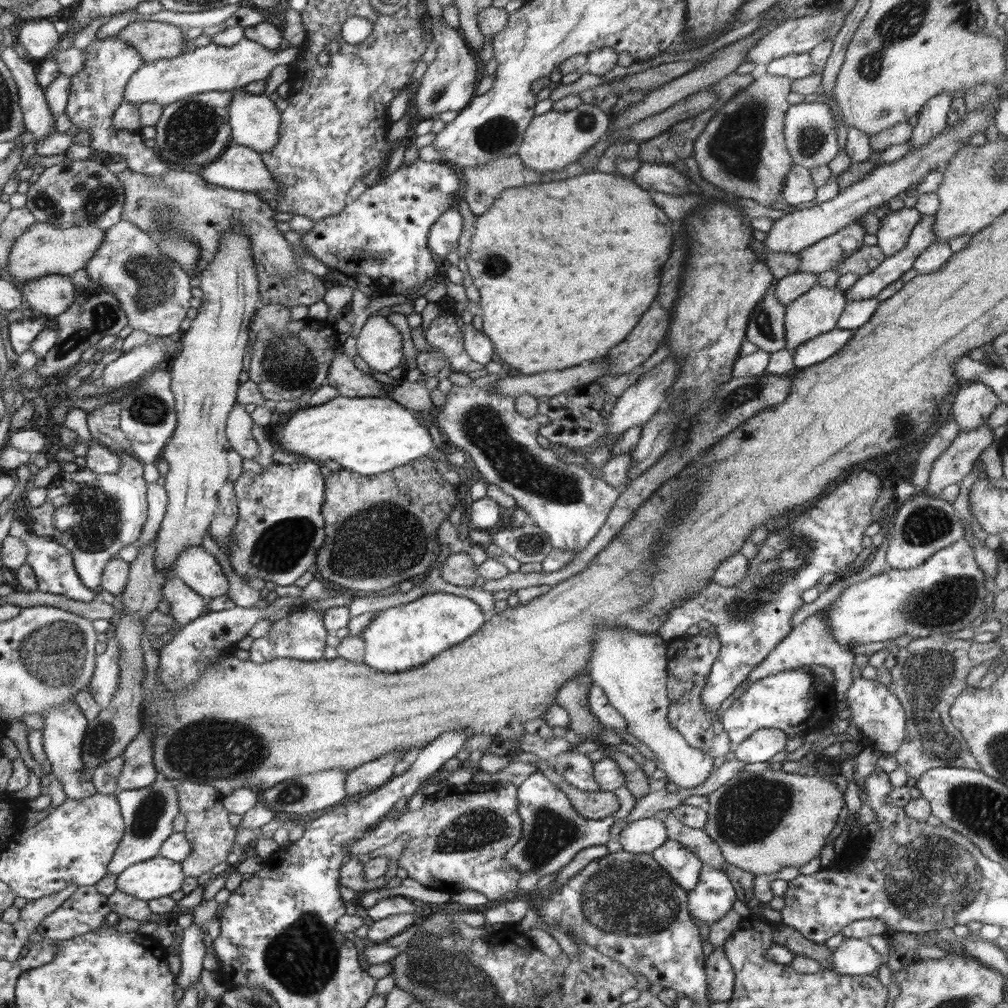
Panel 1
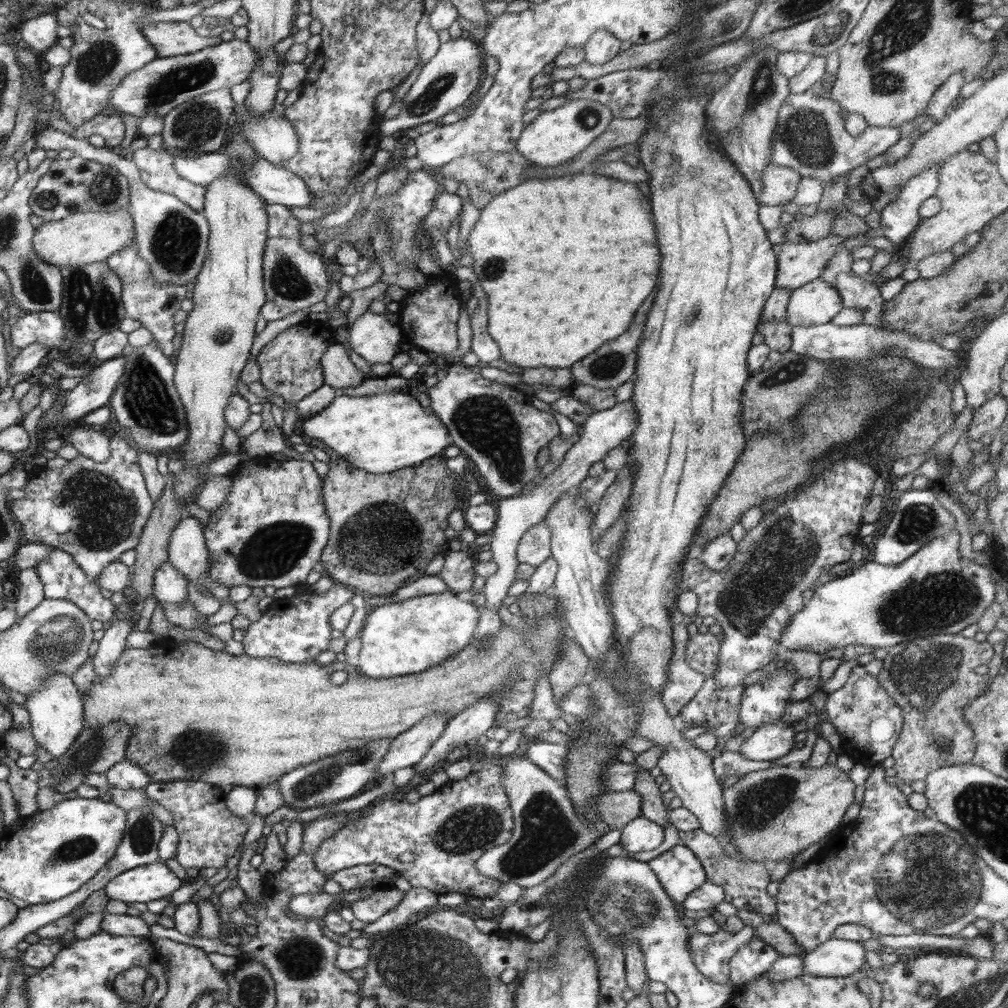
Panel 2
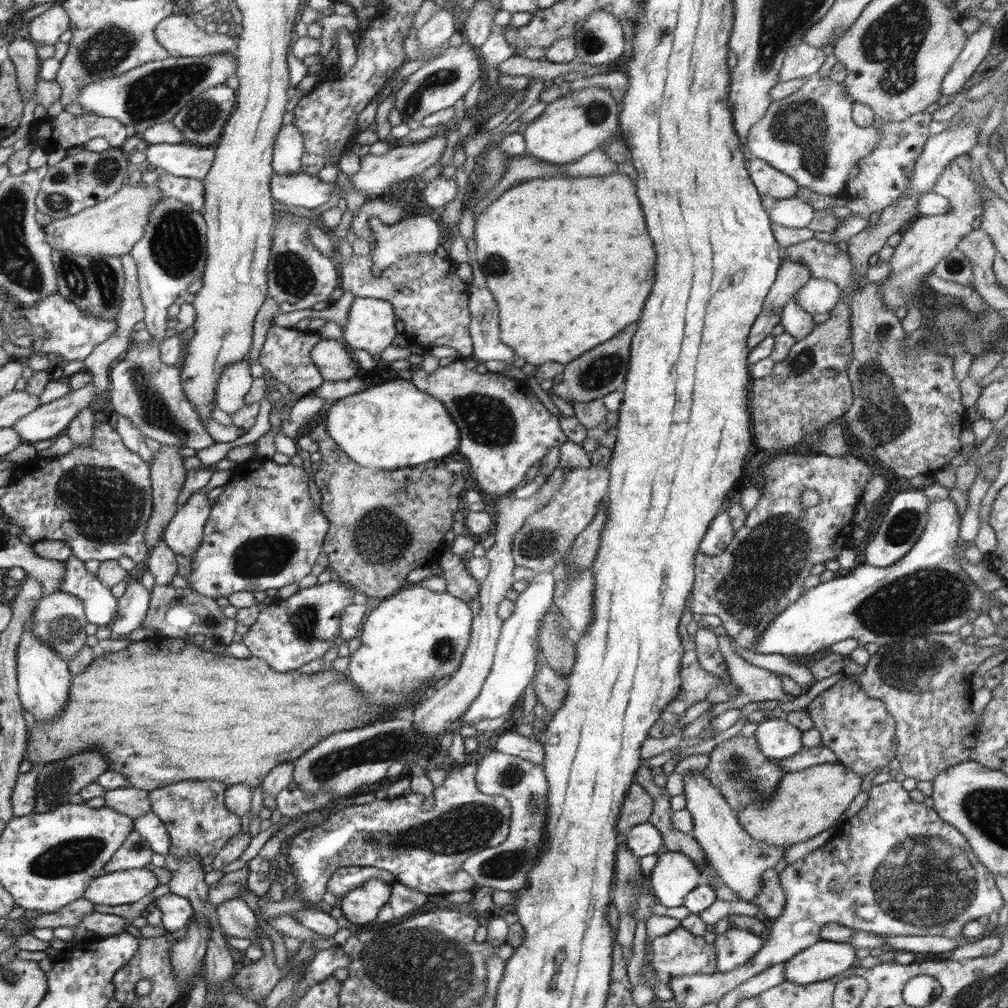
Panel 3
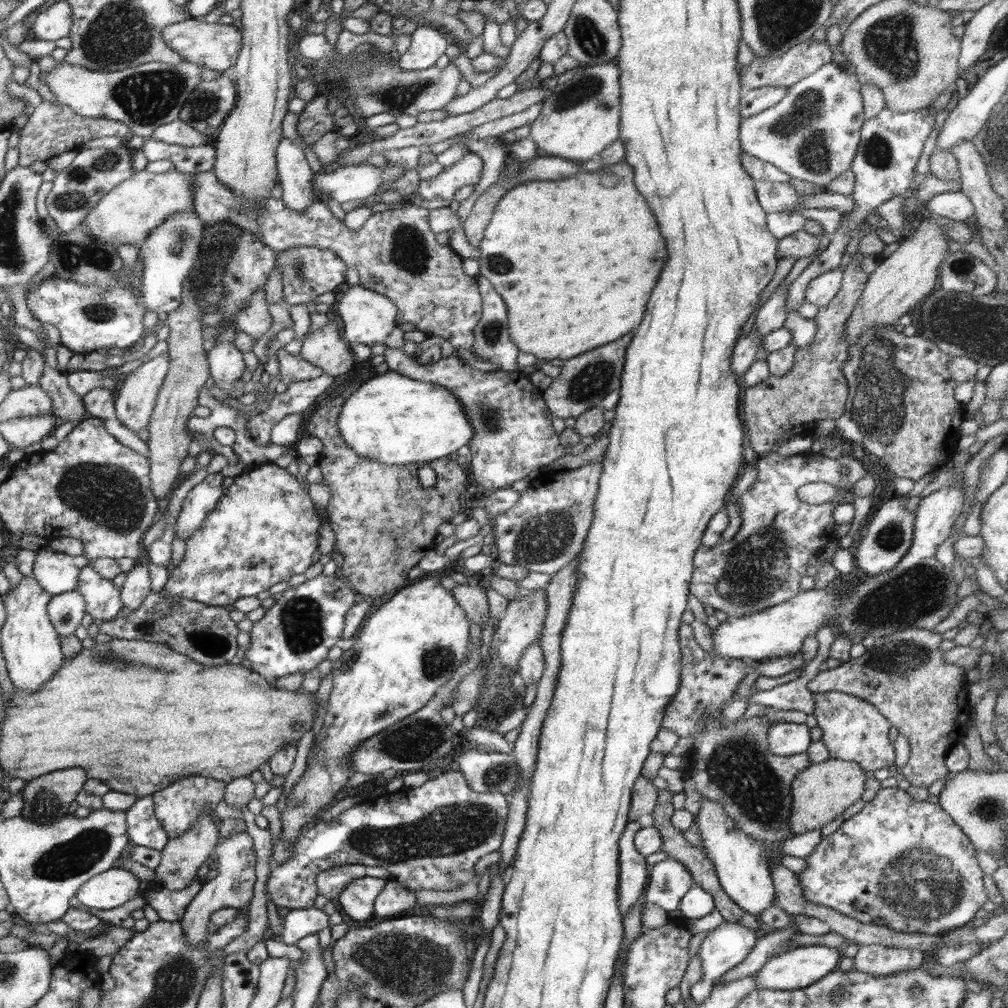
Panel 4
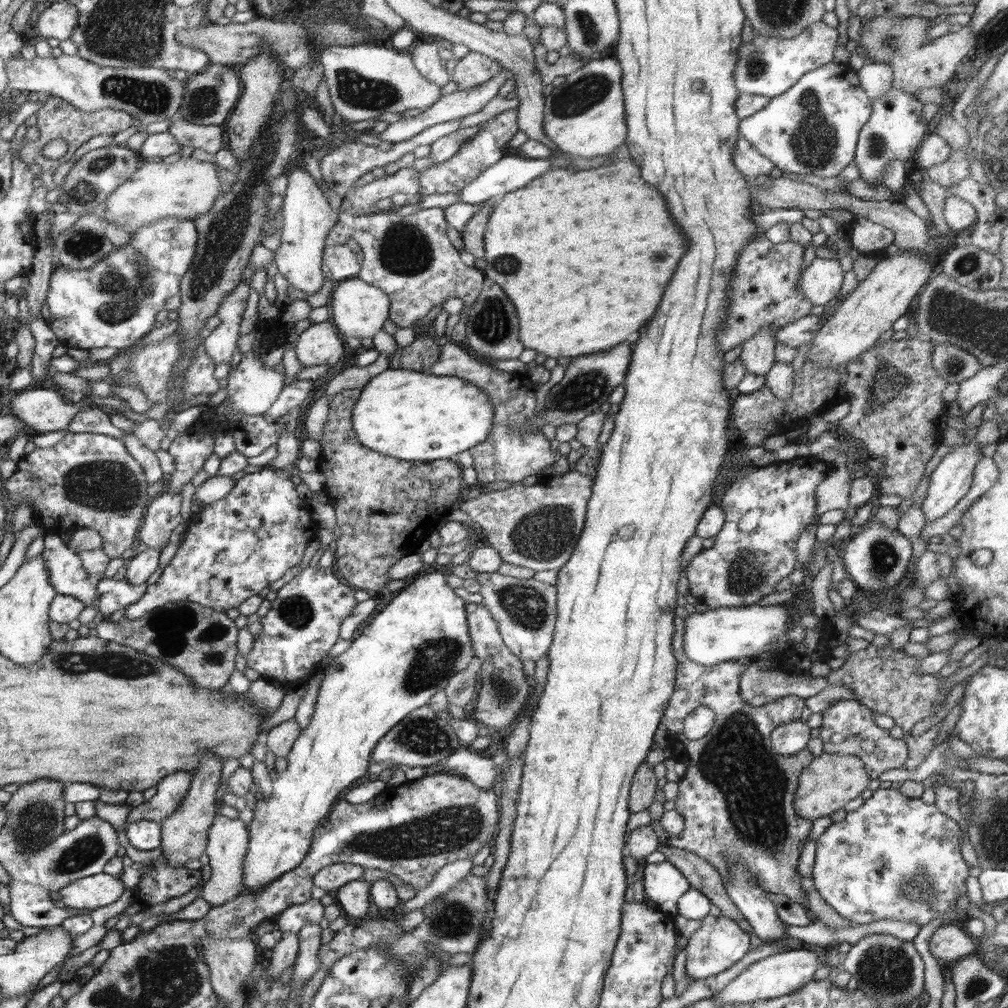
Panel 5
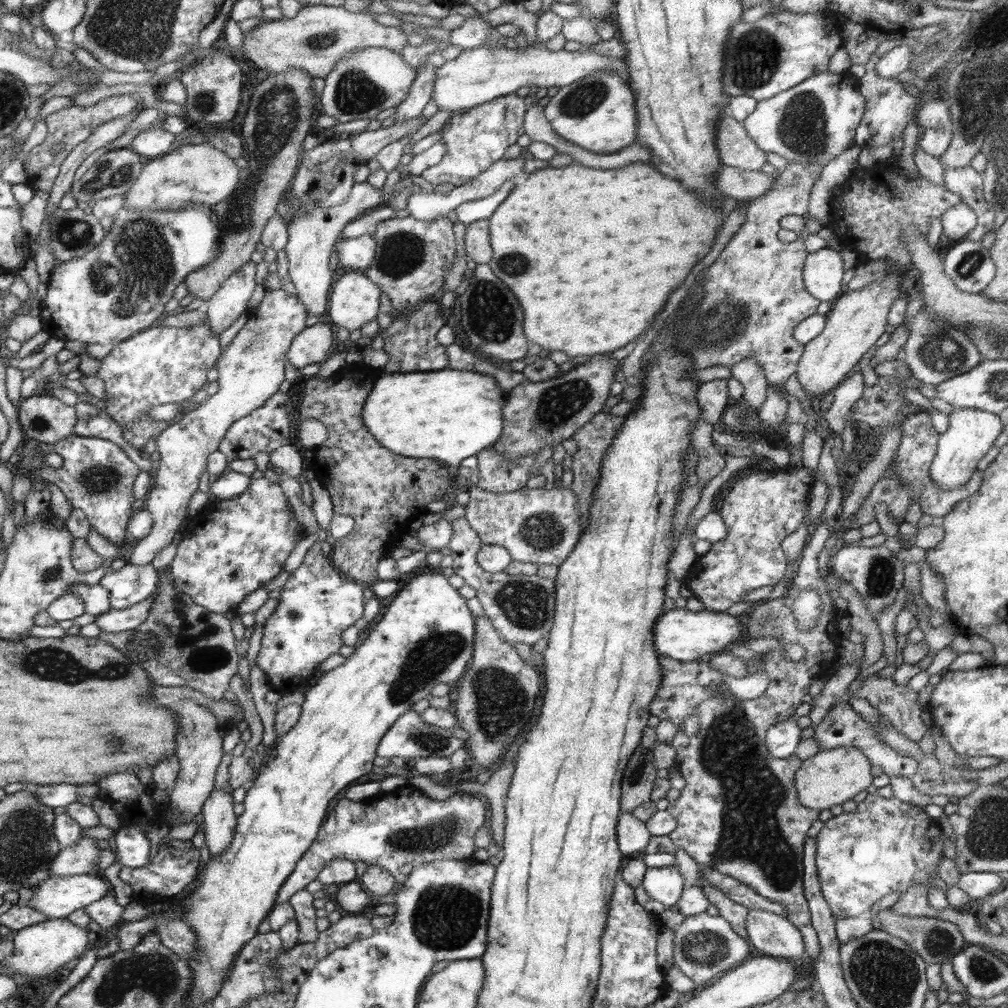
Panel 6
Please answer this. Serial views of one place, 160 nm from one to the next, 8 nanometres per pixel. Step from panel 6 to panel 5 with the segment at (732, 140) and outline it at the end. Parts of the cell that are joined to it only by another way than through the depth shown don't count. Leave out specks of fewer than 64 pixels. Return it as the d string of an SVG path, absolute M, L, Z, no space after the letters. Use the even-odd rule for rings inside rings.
M741 134L735 142L732 156L736 168L746 178L768 175L775 167L769 158L762 156Z

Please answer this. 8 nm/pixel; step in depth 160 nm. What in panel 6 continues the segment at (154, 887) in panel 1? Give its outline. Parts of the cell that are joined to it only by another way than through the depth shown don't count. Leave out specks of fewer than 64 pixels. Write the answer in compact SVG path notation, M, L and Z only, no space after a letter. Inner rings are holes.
M98 873L82 874L76 876L54 876L44 880L39 884L38 889L30 890L32 897L30 897L28 904L39 911L42 911L50 919L67 918L68 914L72 914L78 908L85 908L92 902L104 898L108 894L110 886L104 878L98 878Z

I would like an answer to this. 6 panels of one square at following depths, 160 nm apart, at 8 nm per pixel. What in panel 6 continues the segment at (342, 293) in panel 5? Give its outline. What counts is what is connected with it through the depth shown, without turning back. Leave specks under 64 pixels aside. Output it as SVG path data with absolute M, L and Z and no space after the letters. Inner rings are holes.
M340 272L328 295L327 321L349 331L376 321L380 289L364 274Z

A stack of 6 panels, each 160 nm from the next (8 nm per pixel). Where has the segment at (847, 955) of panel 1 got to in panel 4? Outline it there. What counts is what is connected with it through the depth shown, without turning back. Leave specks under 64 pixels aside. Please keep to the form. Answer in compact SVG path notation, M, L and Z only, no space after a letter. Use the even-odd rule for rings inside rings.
M824 945L801 946L788 949L771 958L754 976L757 980L756 990L798 990L806 988L839 968L843 957L842 949Z

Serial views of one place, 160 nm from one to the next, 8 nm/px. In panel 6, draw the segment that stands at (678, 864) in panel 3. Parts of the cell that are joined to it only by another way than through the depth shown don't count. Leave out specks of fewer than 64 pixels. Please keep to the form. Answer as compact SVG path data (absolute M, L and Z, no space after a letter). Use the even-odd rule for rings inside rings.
M676 866L647 868L641 885L651 898L664 904L666 909L674 909L683 891L684 876Z

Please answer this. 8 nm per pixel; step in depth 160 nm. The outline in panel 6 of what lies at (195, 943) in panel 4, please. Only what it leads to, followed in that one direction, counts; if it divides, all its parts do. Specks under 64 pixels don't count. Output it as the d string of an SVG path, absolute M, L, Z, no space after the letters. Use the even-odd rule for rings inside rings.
M214 788L203 805L205 844L211 857L216 857L230 847L237 825L232 794Z

